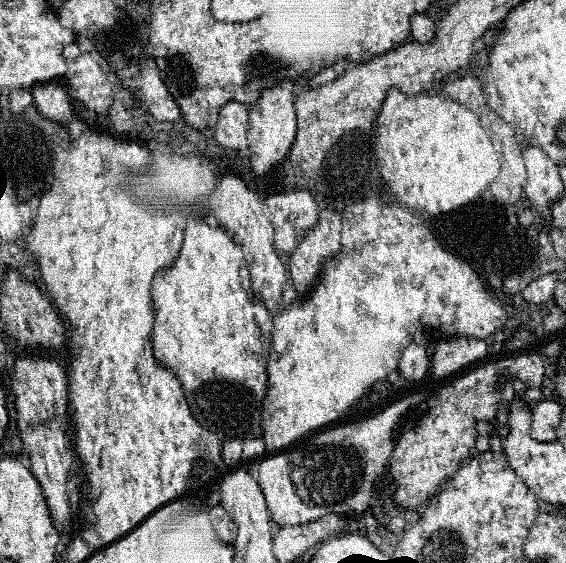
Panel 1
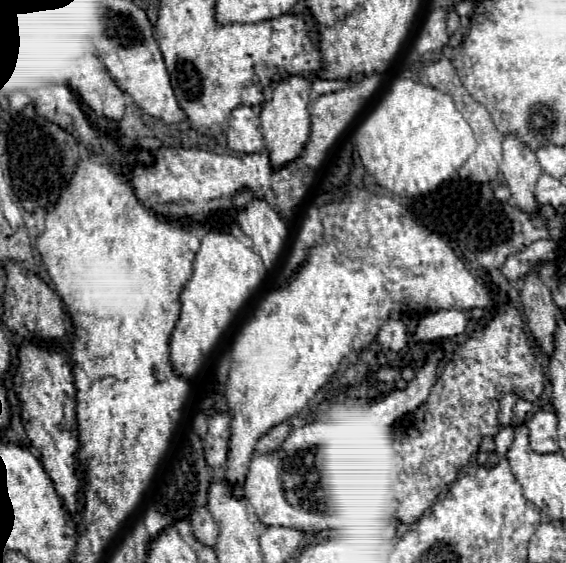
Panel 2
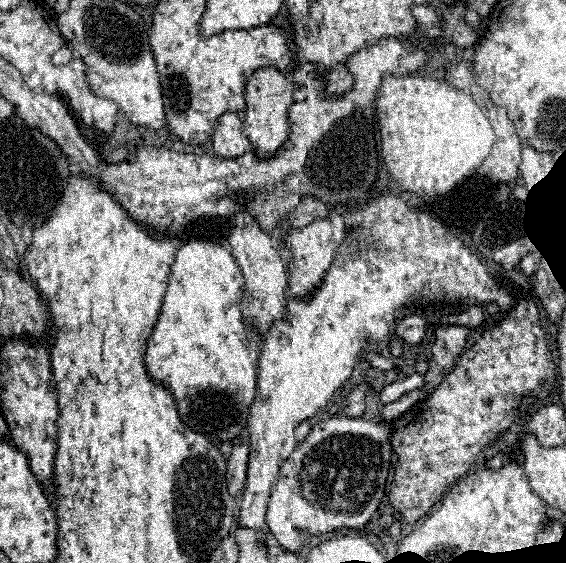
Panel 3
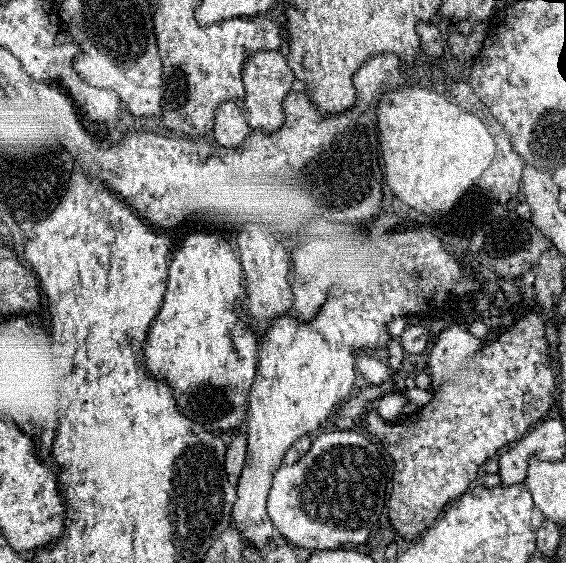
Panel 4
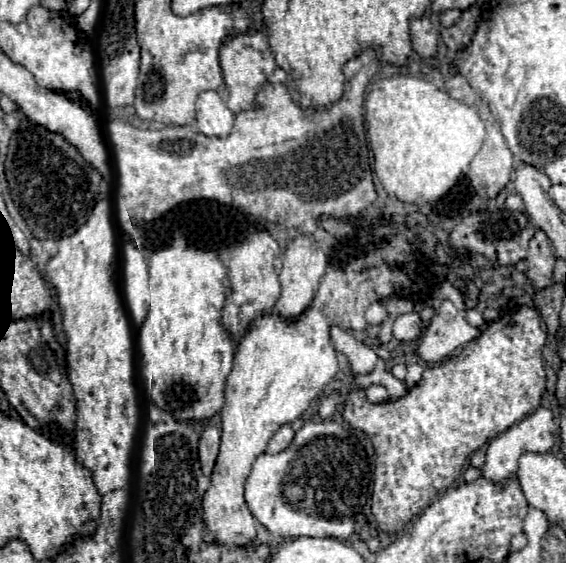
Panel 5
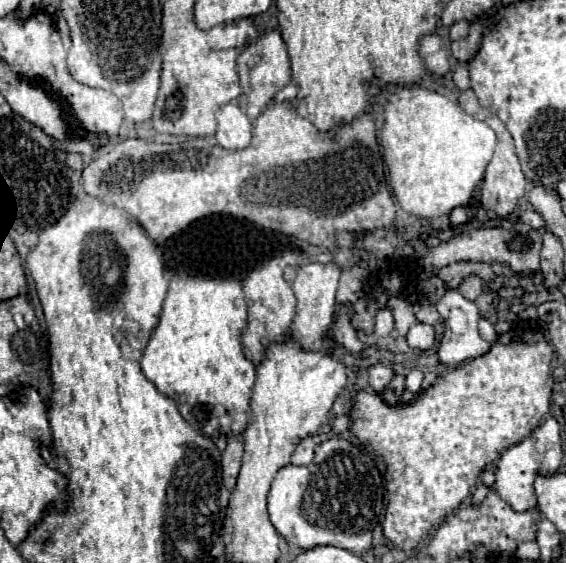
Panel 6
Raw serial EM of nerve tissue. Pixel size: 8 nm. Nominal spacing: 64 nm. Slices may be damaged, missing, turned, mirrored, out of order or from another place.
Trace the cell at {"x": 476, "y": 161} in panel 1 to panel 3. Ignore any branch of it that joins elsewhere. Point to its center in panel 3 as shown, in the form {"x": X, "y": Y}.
{"x": 432, "y": 136}

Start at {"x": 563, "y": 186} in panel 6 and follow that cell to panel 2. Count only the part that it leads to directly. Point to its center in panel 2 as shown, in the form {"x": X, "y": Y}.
{"x": 555, "y": 160}

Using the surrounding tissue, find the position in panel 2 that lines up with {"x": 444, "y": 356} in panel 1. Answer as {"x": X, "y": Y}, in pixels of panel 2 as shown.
{"x": 422, "y": 332}

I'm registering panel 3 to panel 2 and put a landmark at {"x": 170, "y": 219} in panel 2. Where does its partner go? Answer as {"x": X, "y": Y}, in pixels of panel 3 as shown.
{"x": 152, "y": 221}

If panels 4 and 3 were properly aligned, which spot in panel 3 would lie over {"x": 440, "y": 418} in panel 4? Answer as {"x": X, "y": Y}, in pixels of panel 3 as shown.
{"x": 440, "y": 406}

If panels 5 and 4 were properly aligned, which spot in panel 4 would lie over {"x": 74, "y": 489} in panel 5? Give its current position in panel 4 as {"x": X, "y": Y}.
{"x": 49, "y": 477}

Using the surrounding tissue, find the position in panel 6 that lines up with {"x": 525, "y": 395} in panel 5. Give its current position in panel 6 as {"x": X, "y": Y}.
{"x": 534, "y": 407}

